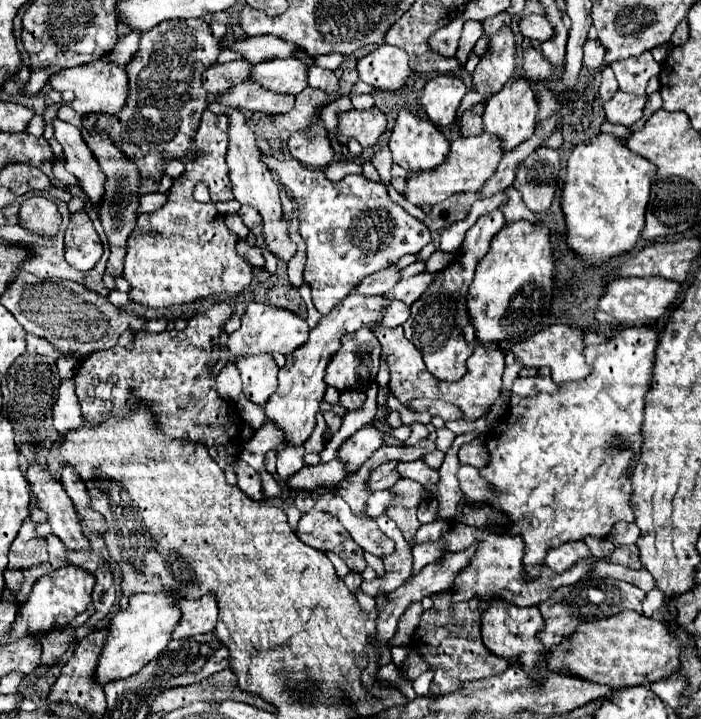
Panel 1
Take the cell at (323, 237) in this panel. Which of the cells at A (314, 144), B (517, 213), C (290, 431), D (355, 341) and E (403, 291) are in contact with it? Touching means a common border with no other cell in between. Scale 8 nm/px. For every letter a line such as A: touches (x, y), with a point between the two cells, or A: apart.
A: touches (306, 165)
B: apart
C: touches (338, 303)
D: apart
E: apart

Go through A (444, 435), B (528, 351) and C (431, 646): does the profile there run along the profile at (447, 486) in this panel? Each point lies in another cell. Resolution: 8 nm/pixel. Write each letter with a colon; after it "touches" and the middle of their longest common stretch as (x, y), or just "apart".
A: touches (452, 444)
B: apart
C: apart

